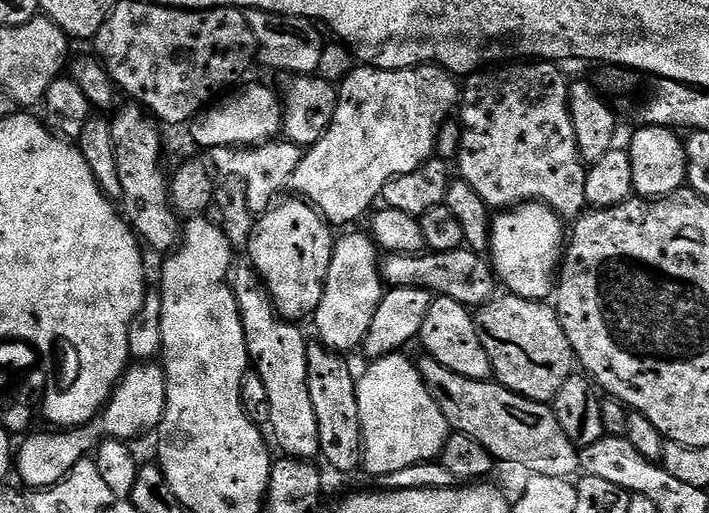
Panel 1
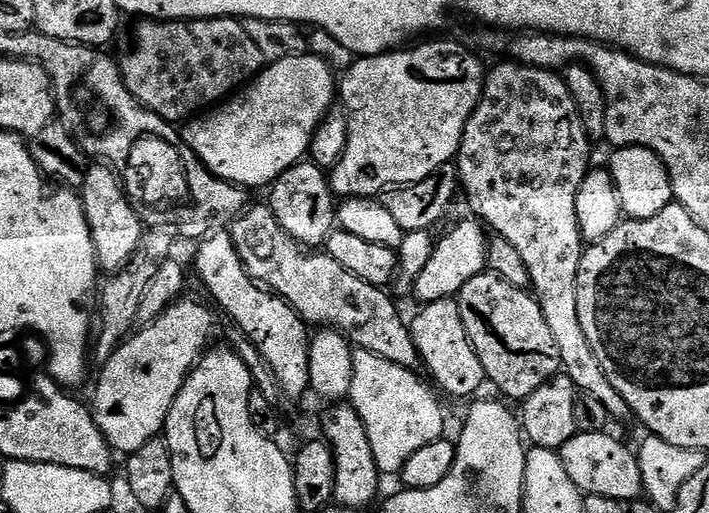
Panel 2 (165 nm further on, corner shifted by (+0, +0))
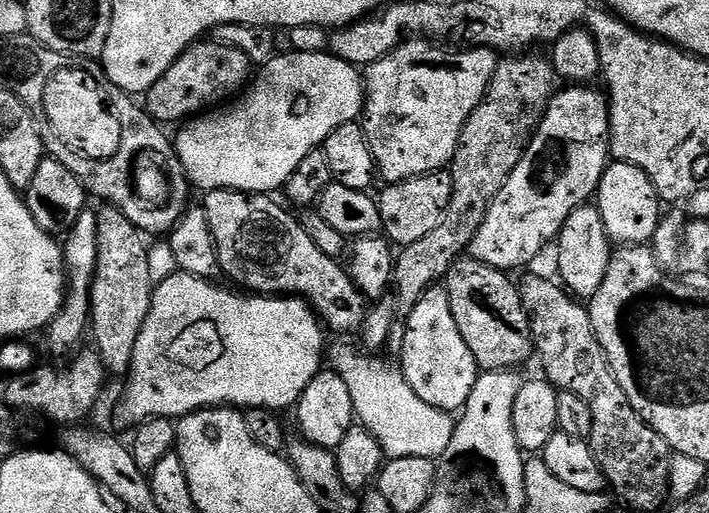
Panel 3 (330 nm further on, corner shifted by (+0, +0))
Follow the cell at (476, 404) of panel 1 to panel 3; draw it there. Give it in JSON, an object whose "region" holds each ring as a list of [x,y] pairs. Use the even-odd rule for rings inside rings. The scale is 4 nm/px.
{"region":[[[219,188],[203,197],[202,207],[206,222],[210,222],[210,234],[218,250],[221,273],[233,280],[233,285],[252,294],[265,296],[294,296],[311,304],[312,311],[320,317],[323,327],[336,332],[355,333],[364,325],[364,318],[370,311],[369,301],[358,290],[355,282],[348,277],[341,261],[334,256],[322,254],[314,246],[310,234],[300,224],[295,215],[291,216],[280,204],[272,201],[268,194],[236,192],[232,188]]]}

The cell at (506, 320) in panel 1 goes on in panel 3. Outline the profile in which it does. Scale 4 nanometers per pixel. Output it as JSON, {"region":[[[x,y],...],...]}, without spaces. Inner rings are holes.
{"region":[[[461,258],[448,271],[442,286],[450,298],[450,310],[454,310],[454,322],[470,346],[476,365],[482,370],[503,372],[516,370],[528,359],[533,359],[532,331],[526,310],[522,306],[519,287],[512,284],[507,272],[486,266],[471,258]]]}

